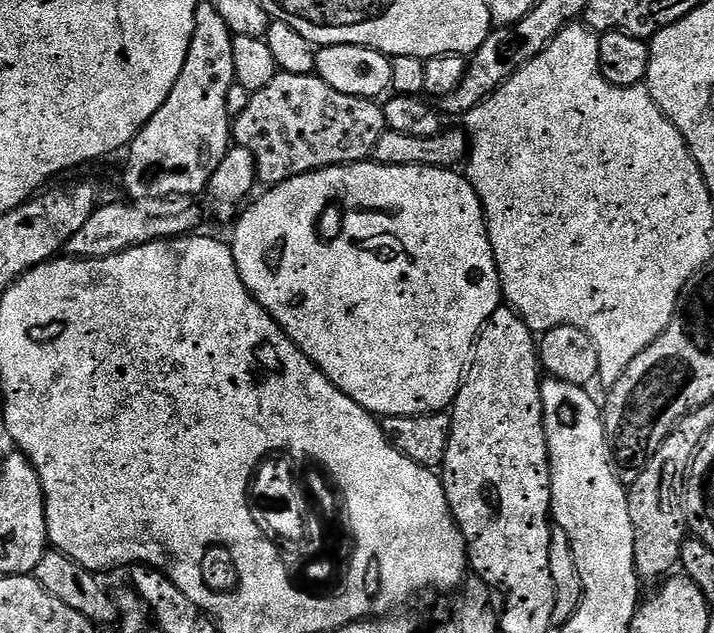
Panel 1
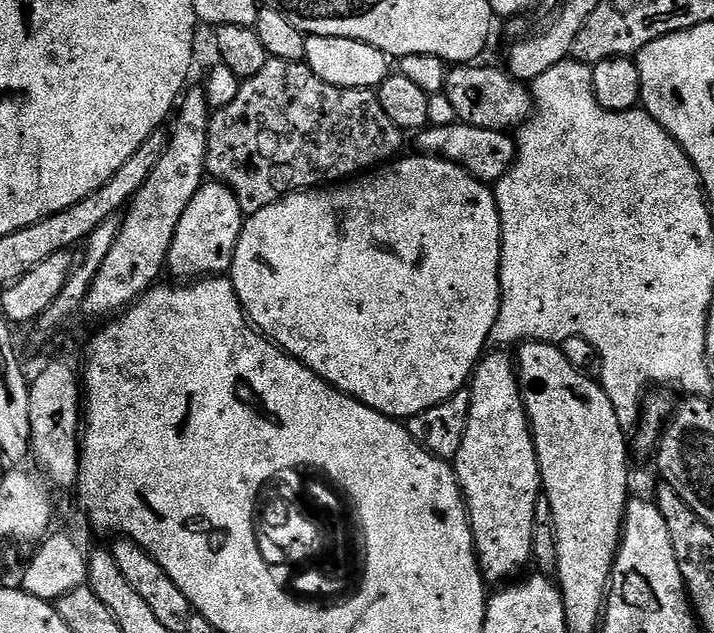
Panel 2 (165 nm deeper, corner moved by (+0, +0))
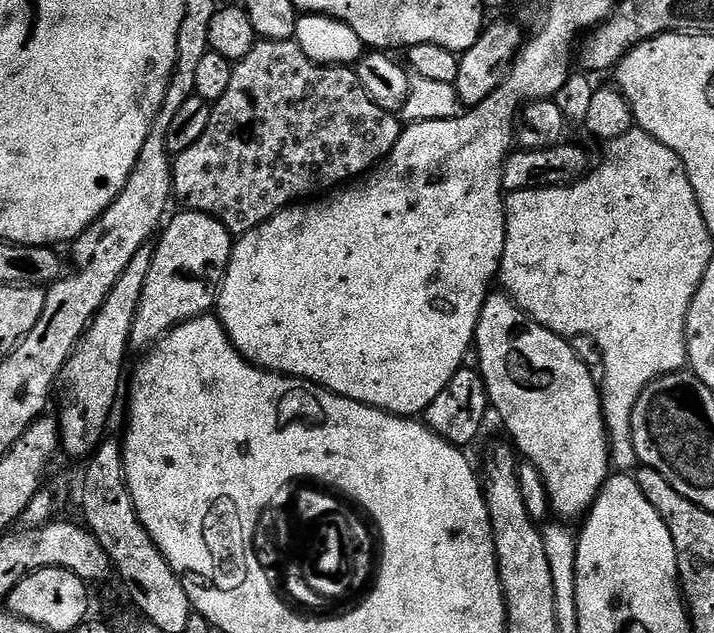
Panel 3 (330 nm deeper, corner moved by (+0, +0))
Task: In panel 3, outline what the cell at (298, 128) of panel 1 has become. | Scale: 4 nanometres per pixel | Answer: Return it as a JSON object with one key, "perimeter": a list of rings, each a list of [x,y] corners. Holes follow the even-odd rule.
{"perimeter":[[[257,39],[254,50],[246,54],[246,58],[235,61],[230,78],[230,86],[226,94],[222,94],[220,100],[212,104],[210,114],[210,126],[206,126],[206,134],[190,146],[190,150],[182,150],[175,153],[172,161],[172,191],[177,201],[181,200],[183,207],[189,212],[204,212],[207,216],[214,217],[228,227],[233,237],[239,238],[246,235],[250,230],[262,226],[274,214],[278,214],[283,208],[293,207],[297,202],[308,202],[321,194],[331,193],[357,178],[363,177],[369,170],[377,167],[385,158],[392,153],[394,146],[400,140],[402,120],[399,115],[382,110],[366,94],[366,86],[358,78],[355,67],[337,66],[335,64],[315,64],[296,45],[295,39],[291,40],[265,40]]]}

